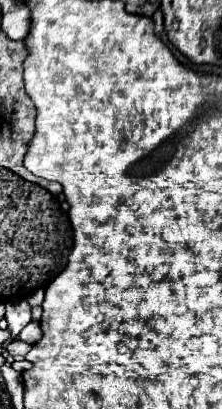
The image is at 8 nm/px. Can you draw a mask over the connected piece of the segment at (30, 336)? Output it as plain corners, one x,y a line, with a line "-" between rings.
31,321
21,333
19,333
19,339
21,341
25,341
25,343
37,343
39,339
41,339
41,327
39,327
39,323
37,321

